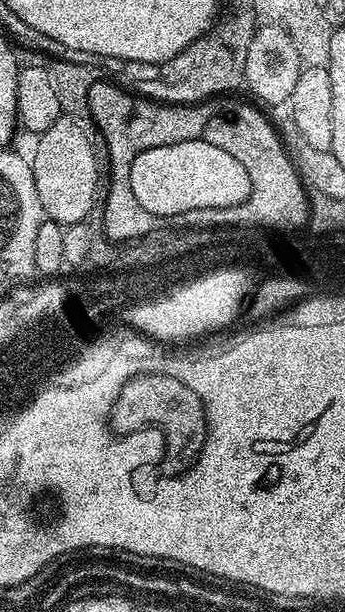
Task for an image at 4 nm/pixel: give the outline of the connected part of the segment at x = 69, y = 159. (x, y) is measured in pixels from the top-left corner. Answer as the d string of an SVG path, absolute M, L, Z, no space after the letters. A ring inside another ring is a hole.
M60 114L57 122L49 126L49 130L38 133L39 145L35 148L35 157L30 157L29 163L33 170L33 182L37 182L37 198L41 198L43 215L48 220L53 220L59 225L79 223L90 217L96 211L101 200L101 180L99 184L99 164L101 168L101 152L95 149L91 141L91 128L86 128L77 123L77 118L69 118Z

